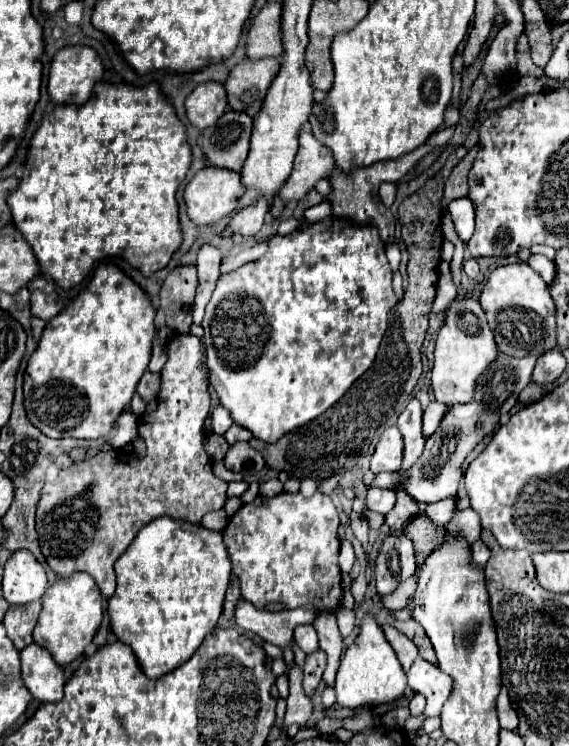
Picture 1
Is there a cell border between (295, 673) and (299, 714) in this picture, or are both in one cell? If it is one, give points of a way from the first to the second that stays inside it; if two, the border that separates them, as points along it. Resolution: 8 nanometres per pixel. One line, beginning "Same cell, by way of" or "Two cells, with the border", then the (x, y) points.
Same cell, by way of (296, 694)

